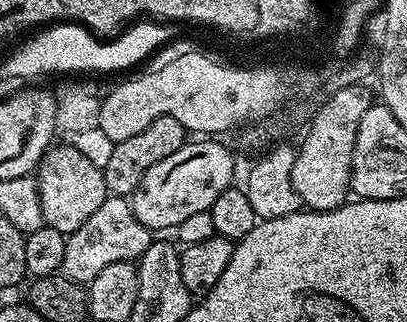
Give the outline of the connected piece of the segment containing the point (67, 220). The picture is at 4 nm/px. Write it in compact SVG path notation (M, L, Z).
M53 145L45 151L38 164L36 184L42 201L44 226L58 229L58 233L65 237L82 229L86 217L97 212L102 201L106 201L109 196L103 170L95 167L86 157L82 157L82 153L78 153L74 145Z

